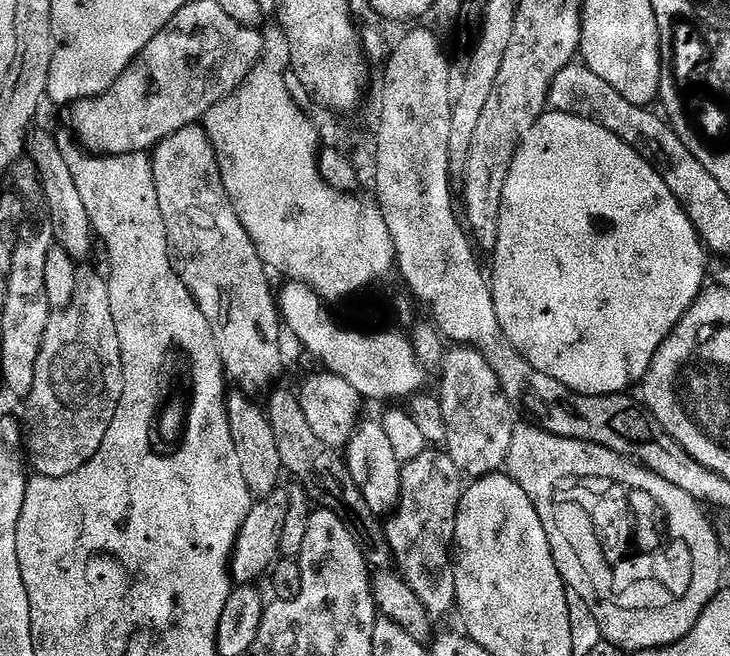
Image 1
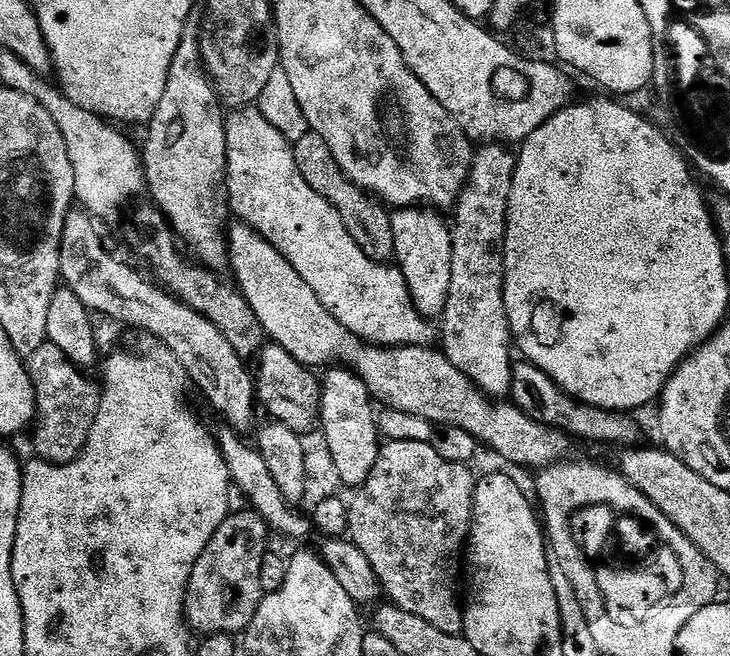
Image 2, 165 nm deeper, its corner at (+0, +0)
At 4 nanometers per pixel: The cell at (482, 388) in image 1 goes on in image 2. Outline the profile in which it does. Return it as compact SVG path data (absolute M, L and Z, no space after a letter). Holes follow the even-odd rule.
M488 142L475 149L468 181L454 205L456 217L450 220L450 294L438 324L444 357L493 398L507 397L512 390L514 341L504 301L504 235L515 169L516 156L511 147Z

